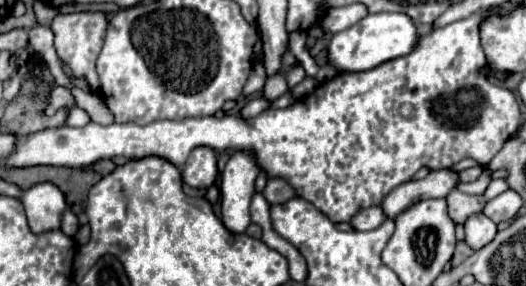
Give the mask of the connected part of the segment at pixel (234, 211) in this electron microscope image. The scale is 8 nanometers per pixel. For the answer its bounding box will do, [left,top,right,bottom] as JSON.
[221,151,257,233]

